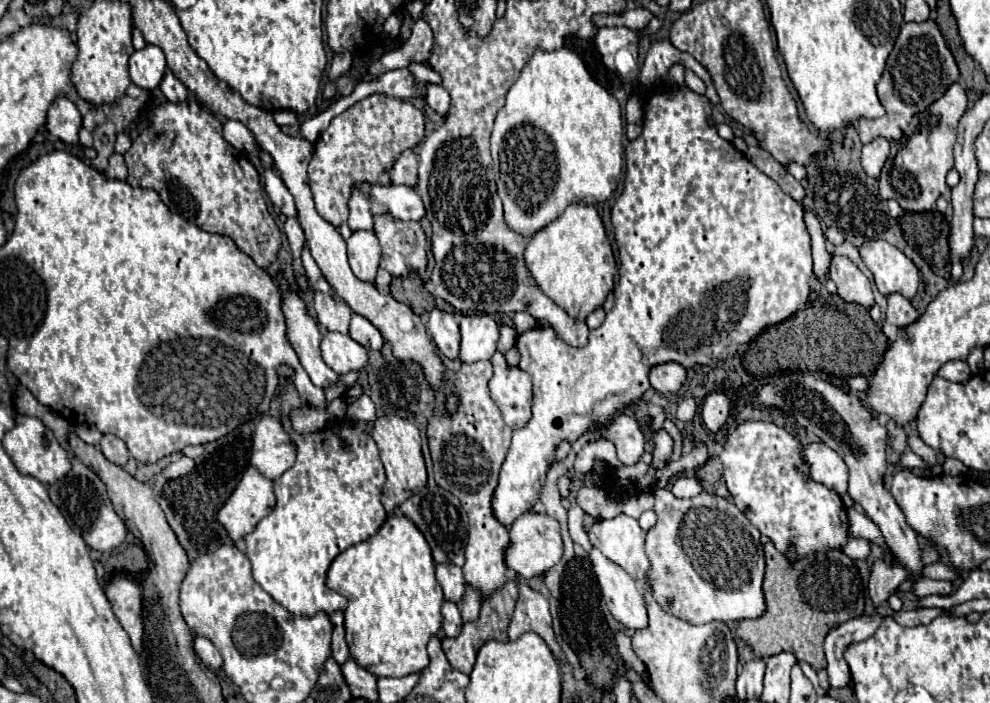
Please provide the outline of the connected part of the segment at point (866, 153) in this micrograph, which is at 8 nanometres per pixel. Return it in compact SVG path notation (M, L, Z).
M876 138L876 140L868 142L862 148L862 166L864 166L866 174L872 178L878 178L888 154L890 154L890 140L888 138Z

